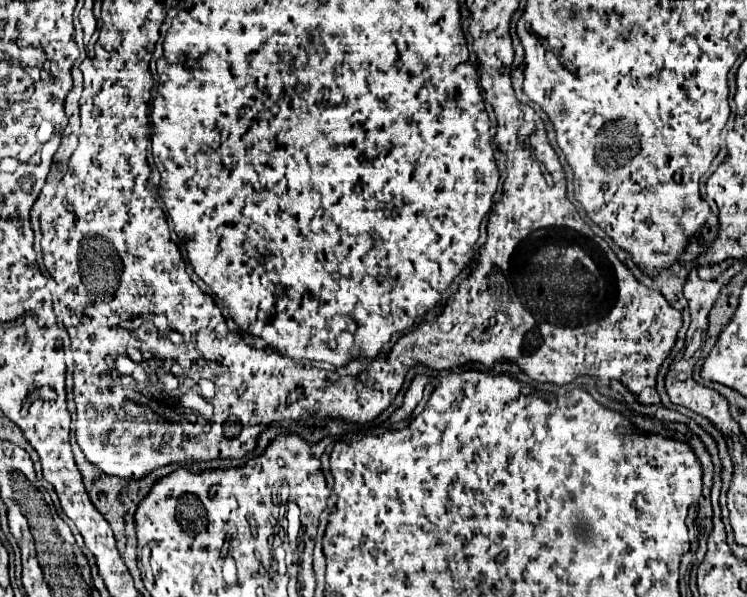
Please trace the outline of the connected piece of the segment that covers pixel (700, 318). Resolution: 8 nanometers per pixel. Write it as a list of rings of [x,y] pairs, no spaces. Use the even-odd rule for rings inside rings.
[[[691,270],[689,274],[689,280],[683,288],[683,296],[687,298],[689,302],[689,310],[691,310],[691,328],[689,328],[689,340],[693,338],[695,330],[707,330],[707,316],[709,316],[709,310],[713,308],[721,288],[727,286],[727,270],[717,278],[717,280],[711,280],[711,282],[705,282],[697,276],[695,270]]]

